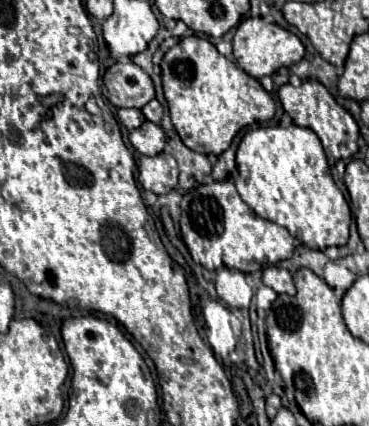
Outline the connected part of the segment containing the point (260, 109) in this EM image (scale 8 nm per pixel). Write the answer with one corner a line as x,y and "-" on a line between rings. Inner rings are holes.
196,35
180,39
180,43
164,55
162,85
164,85
164,97
168,101
174,129
178,131
182,143
188,149
202,153
202,155
222,155
230,147
234,135
242,127
254,125
258,121
264,123
264,121
270,121
274,117
276,105
274,105
272,95
268,95
254,77
250,77
238,65
228,61
224,55
220,55
210,41
196,37

